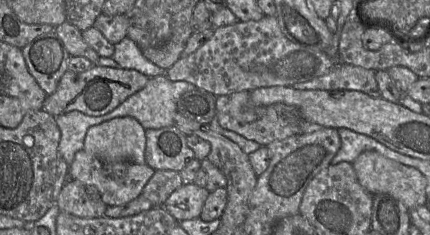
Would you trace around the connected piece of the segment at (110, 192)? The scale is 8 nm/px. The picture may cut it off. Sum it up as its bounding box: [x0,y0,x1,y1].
[69,149,155,207]

